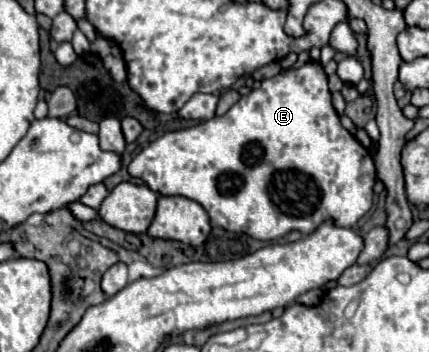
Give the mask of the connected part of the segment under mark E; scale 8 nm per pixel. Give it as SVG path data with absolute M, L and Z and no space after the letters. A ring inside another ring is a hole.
M308 61L304 67L296 69L296 71L288 71L288 73L278 73L274 75L272 79L264 79L262 85L254 91L250 91L248 95L242 95L238 103L234 103L230 107L228 113L224 113L222 117L214 117L210 121L202 121L190 129L180 129L180 131L172 131L172 133L166 133L162 137L158 137L156 141L152 141L146 149L142 149L134 159L132 163L128 165L128 173L132 177L138 177L142 179L152 191L156 191L158 195L166 195L166 197L172 197L172 195L182 195L182 197L188 197L196 203L200 203L208 215L210 215L210 223L214 227L220 227L220 229L226 229L226 231L232 231L232 233L248 233L250 237L254 239L260 239L260 241L274 241L274 239L280 239L284 237L286 233L290 231L300 231L304 235L310 235L312 231L316 231L322 223L326 221L332 221L336 223L336 227L352 227L356 225L356 221L372 207L372 187L376 183L376 171L374 171L374 161L372 161L372 155L368 149L364 149L358 139L346 131L342 125L340 125L340 119L338 119L338 113L336 109L332 107L332 99L330 99L330 91L328 91L328 77L322 69L320 63L316 61ZM224 171L226 171L226 193L222 189L222 177L224 177Z

